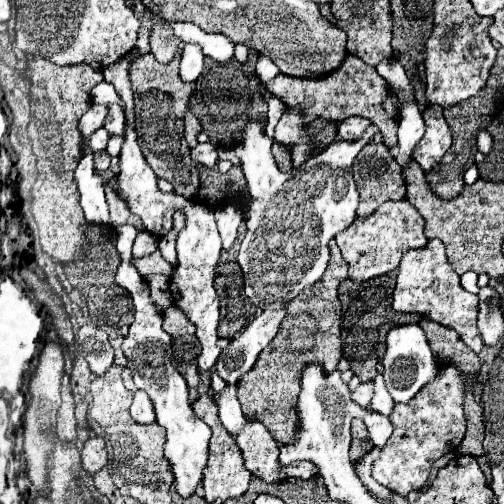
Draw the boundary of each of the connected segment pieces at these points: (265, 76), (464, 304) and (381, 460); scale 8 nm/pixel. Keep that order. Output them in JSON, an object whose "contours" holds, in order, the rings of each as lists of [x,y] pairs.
{"contours":[[[[260,56],[258,62],[256,62],[256,74],[262,82],[268,82],[268,80],[274,80],[278,76],[278,66],[270,60],[270,58],[264,58]]],[[[434,238],[420,250],[408,250],[402,256],[398,266],[398,284],[394,290],[394,308],[400,312],[416,312],[424,318],[432,318],[438,324],[458,332],[462,342],[474,352],[480,354],[484,348],[482,336],[478,332],[478,296],[466,292],[460,286],[460,276],[452,270],[446,260],[444,244]]],[[[448,366],[432,382],[428,382],[410,402],[396,404],[388,416],[394,424],[394,434],[382,448],[380,456],[372,466],[372,476],[388,490],[408,496],[412,490],[420,490],[428,480],[434,460],[454,450],[466,432],[466,420],[462,412],[466,384],[462,374]]]]}

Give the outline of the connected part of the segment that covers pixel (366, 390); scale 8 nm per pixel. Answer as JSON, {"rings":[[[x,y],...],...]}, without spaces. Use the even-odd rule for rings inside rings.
{"rings":[[[364,382],[364,384],[360,384],[356,390],[350,392],[350,398],[352,398],[358,406],[366,408],[366,406],[370,404],[370,400],[372,400],[372,392],[374,392],[374,382]]]}

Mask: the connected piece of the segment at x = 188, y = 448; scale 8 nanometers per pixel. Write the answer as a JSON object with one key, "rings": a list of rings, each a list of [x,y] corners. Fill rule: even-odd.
{"rings":[[[132,225],[116,228],[116,249],[122,256],[122,264],[116,272],[116,284],[132,296],[134,302],[134,322],[130,326],[128,336],[124,338],[122,350],[128,358],[128,368],[132,370],[134,382],[140,390],[148,394],[154,404],[156,424],[164,426],[166,430],[166,444],[164,456],[170,462],[170,470],[174,474],[174,488],[182,498],[188,498],[196,492],[196,486],[202,482],[202,470],[208,458],[208,444],[210,444],[210,428],[194,414],[188,402],[188,386],[182,374],[170,364],[172,354],[172,338],[162,330],[162,316],[156,312],[156,306],[150,302],[150,290],[146,280],[132,268],[132,246],[134,246],[138,230]]]}

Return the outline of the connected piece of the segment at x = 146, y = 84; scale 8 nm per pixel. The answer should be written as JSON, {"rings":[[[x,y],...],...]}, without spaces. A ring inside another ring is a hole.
{"rings":[[[152,54],[136,58],[130,66],[130,80],[134,90],[134,110],[136,110],[136,134],[142,154],[154,174],[172,182],[174,194],[180,194],[188,200],[198,198],[200,176],[196,164],[190,158],[190,148],[184,138],[184,114],[190,108],[190,96],[194,92],[194,82],[184,84],[178,78],[180,54],[172,64],[156,64]]]}

